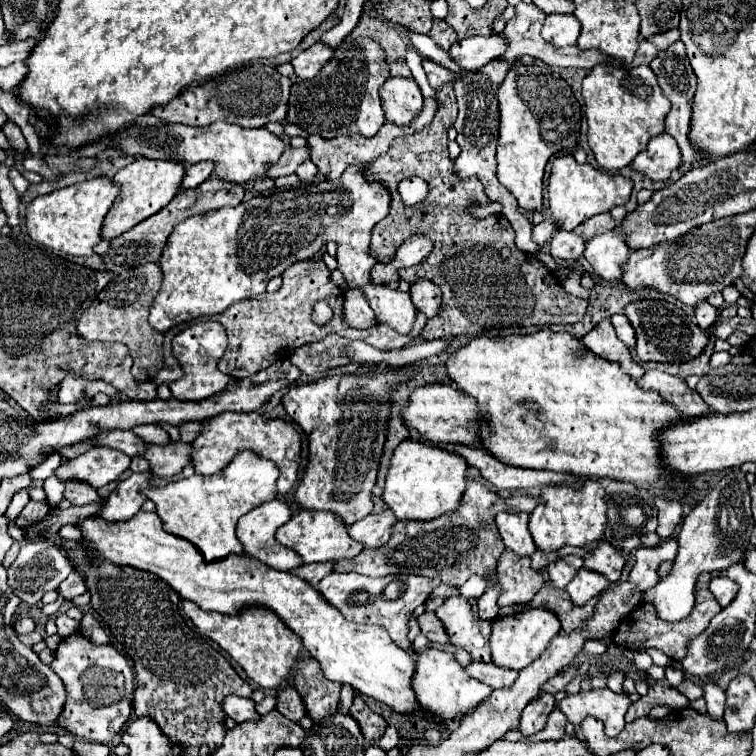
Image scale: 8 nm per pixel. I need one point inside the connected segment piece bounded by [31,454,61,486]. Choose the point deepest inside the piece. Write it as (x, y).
(47, 467)

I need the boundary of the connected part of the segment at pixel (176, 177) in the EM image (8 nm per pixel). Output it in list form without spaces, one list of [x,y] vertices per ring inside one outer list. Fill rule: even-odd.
[[[137,158],[133,164],[121,168],[113,176],[113,184],[119,186],[119,196],[105,216],[105,228],[101,232],[101,238],[113,240],[113,238],[121,236],[123,232],[127,232],[129,228],[135,228],[137,222],[147,220],[149,216],[153,216],[161,208],[165,208],[179,192],[179,184],[183,180],[183,174],[185,174],[185,166],[179,162],[147,160],[147,158]]]

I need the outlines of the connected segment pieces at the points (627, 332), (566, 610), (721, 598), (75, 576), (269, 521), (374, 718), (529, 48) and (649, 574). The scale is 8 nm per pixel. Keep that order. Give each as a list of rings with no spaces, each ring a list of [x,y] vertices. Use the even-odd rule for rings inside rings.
[[[617,314],[611,318],[615,330],[617,330],[617,336],[625,342],[627,348],[635,348],[635,330],[631,326],[631,322],[623,316],[623,314]]]
[[[545,582],[543,588],[533,596],[533,602],[529,602],[529,606],[541,606],[553,612],[561,622],[561,634],[569,634],[571,630],[579,628],[591,616],[595,602],[597,600],[593,598],[587,606],[579,608],[569,600],[569,594],[565,590],[553,588],[553,584]]]
[[[719,576],[719,578],[711,580],[709,590],[715,596],[715,600],[721,604],[721,608],[727,608],[733,602],[733,598],[737,596],[739,586],[733,580],[729,580],[727,576]]]
[[[71,572],[67,576],[67,580],[61,582],[59,588],[61,588],[61,596],[65,600],[71,600],[71,598],[75,598],[75,596],[79,596],[79,594],[85,592],[85,582],[81,580],[81,574],[79,572]]]
[[[281,500],[265,502],[265,504],[257,506],[253,512],[247,512],[245,516],[241,516],[241,520],[237,524],[237,540],[241,540],[247,556],[251,556],[275,570],[291,570],[291,568],[297,568],[299,564],[303,564],[301,558],[291,548],[285,548],[275,540],[277,528],[283,526],[289,518],[291,518],[291,512],[289,512],[287,504],[283,504]]]
[[[361,698],[361,700],[353,700],[349,714],[357,720],[357,724],[359,724],[361,732],[363,732],[363,736],[365,736],[367,740],[377,742],[377,740],[385,734],[385,728],[387,728],[385,718],[383,718],[381,714],[373,712],[363,698]]]
[[[519,2],[515,6],[515,16],[507,22],[507,28],[505,32],[501,34],[507,42],[509,42],[509,48],[505,52],[505,60],[509,64],[515,64],[519,56],[527,54],[531,58],[537,58],[549,66],[559,66],[559,68],[585,68],[585,70],[591,70],[593,66],[597,64],[603,64],[603,62],[609,62],[609,58],[603,54],[603,52],[595,52],[595,50],[579,50],[577,46],[565,46],[565,48],[557,48],[553,44],[547,44],[543,38],[541,38],[541,26],[543,26],[543,12],[539,8],[535,8],[535,4],[525,4],[525,2]]]
[[[669,538],[661,542],[655,548],[645,548],[641,546],[637,550],[637,566],[633,566],[629,574],[629,582],[637,586],[639,592],[645,592],[645,588],[657,584],[657,568],[665,560],[673,560],[677,554],[677,540]]]

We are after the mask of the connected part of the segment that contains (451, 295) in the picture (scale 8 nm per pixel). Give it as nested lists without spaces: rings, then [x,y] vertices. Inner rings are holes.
[[[445,84],[441,90],[437,90],[437,102],[441,106],[427,128],[393,140],[389,152],[381,154],[365,172],[369,180],[383,182],[393,198],[389,216],[373,228],[371,254],[379,262],[389,262],[395,250],[409,236],[425,234],[433,240],[433,250],[425,262],[421,262],[417,268],[401,270],[401,280],[413,284],[417,278],[427,278],[443,292],[441,310],[425,324],[421,338],[445,340],[461,334],[531,334],[549,326],[569,326],[579,322],[587,310],[587,302],[567,294],[545,264],[515,246],[515,232],[505,216],[491,214],[481,222],[469,216],[467,208],[471,200],[487,204],[489,198],[485,196],[483,184],[477,180],[477,176],[471,176],[471,180],[457,180],[457,172],[453,172],[453,162],[447,152],[447,130],[457,118],[453,84]],[[407,176],[427,176],[429,194],[423,204],[403,208],[397,186]],[[509,304],[513,304],[511,312],[507,308]]]

